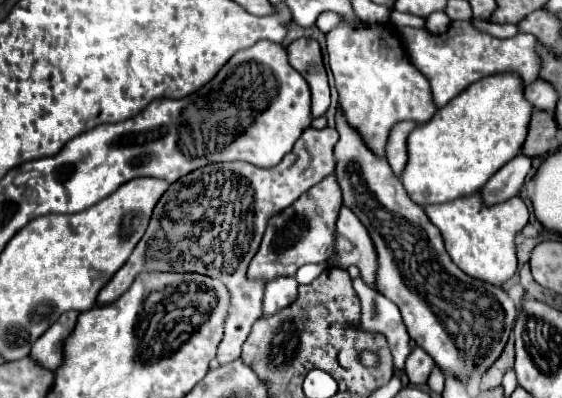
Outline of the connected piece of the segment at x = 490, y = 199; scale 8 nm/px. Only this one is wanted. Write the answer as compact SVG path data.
M517 155L515 159L511 159L505 167L499 169L499 173L495 173L485 183L485 187L481 189L483 201L487 205L495 205L499 201L509 199L511 195L517 195L527 173L531 171L531 165L533 165L533 161L527 155Z

